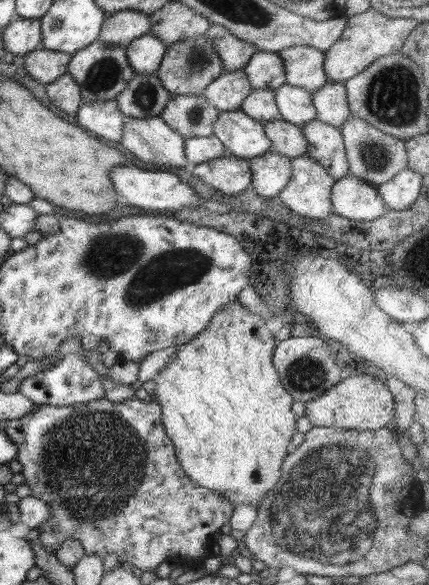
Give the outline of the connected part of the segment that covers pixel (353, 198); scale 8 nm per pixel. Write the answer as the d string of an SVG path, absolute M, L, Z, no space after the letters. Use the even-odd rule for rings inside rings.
M351 175L336 180L331 188L331 207L354 221L372 221L387 209L375 187Z

